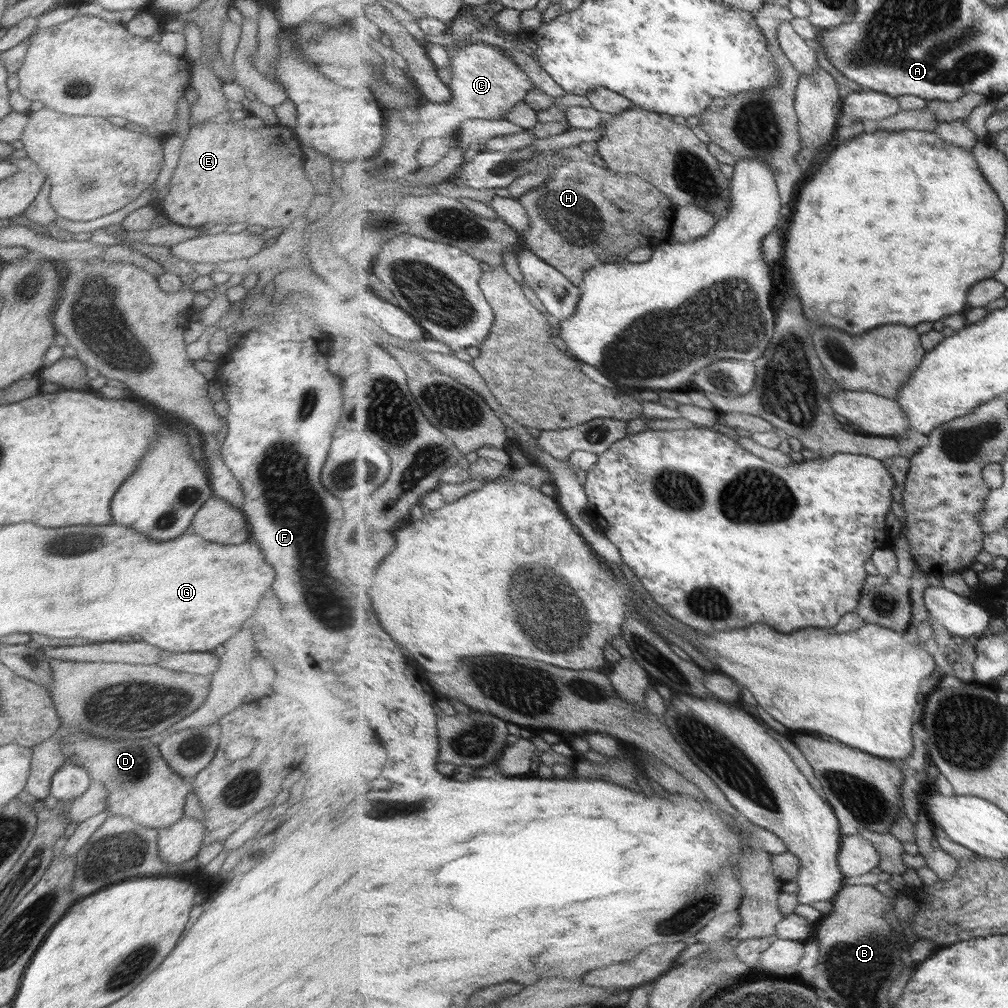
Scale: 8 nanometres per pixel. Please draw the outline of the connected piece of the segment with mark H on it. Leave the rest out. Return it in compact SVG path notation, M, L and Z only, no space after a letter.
M585 159L576 160L576 162L569 161L566 165L561 166L560 168L555 168L555 171L552 171L552 175L550 175L550 180L548 180L546 184L522 196L519 201L528 209L532 218L532 227L528 229L528 236L524 236L525 245L532 249L538 256L541 256L544 261L558 268L560 272L564 273L566 277L573 283L576 283L579 287L582 287L588 272L600 263L621 263L629 258L631 252L634 252L640 247L652 247L656 249L662 243L672 241L672 228L674 227L676 217L678 216L678 210L672 207L672 199L670 199L668 193L664 193L662 189L656 187L656 185L652 183L652 181L648 181L646 177L635 174L620 174L608 167L600 168L598 164L593 164L591 161L586 162Z

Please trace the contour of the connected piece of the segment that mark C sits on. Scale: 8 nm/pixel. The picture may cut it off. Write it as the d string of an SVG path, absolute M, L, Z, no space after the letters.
M470 43L459 50L453 62L454 79L451 89L454 99L448 106L427 101L418 108L418 121L410 123L414 135L418 135L424 142L434 138L450 137L460 131L463 122L472 118L504 119L506 114L510 114L520 102L527 99L528 92L536 88L536 83L532 81L528 71L493 45Z

